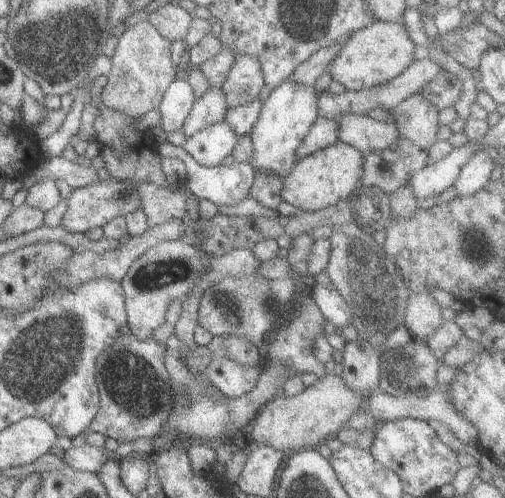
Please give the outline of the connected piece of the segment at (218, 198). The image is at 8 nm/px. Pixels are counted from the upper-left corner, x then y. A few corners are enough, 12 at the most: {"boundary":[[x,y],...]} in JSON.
{"boundary":[[163,142],[160,157],[183,161],[183,183],[217,207],[248,196],[255,171],[249,163],[206,167],[182,147]]}

